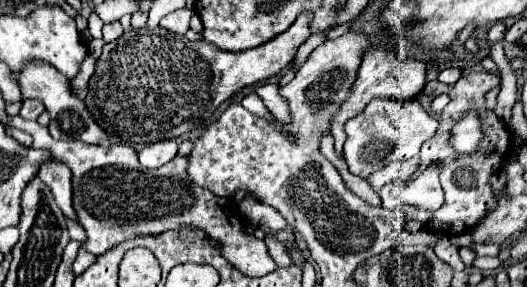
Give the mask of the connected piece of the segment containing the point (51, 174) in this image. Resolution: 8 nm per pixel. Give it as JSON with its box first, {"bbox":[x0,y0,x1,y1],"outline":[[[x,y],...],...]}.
{"bbox":[38,162,78,222],"outline":[[[48,162],[40,170],[38,178],[42,178],[42,182],[52,190],[54,200],[56,200],[58,208],[66,214],[66,218],[78,222],[74,218],[74,206],[72,206],[72,174],[70,174],[70,168],[66,164],[60,164],[60,162],[56,162],[56,166],[52,162],[52,166],[50,166],[50,162]]]}

